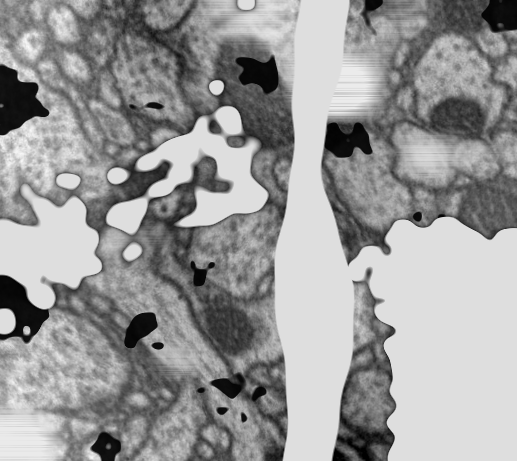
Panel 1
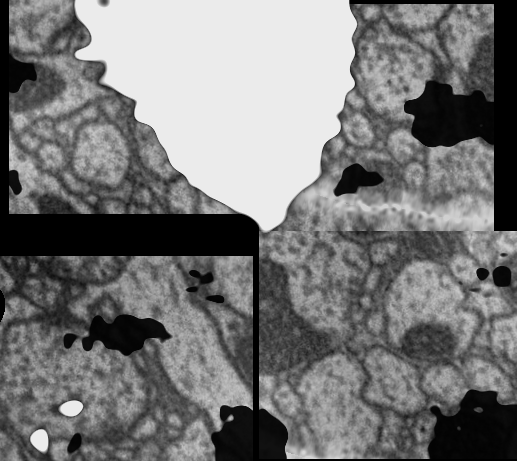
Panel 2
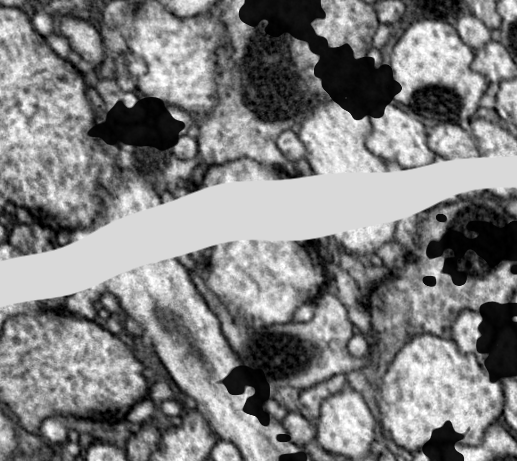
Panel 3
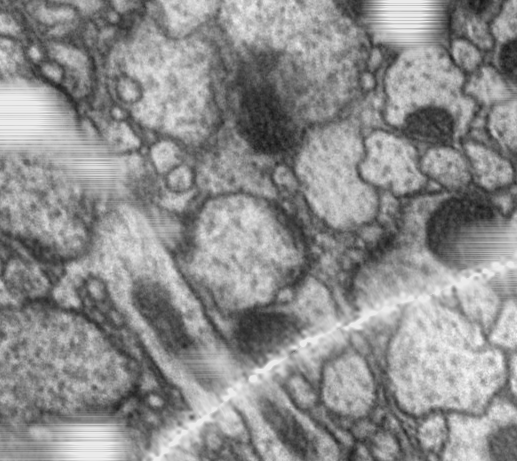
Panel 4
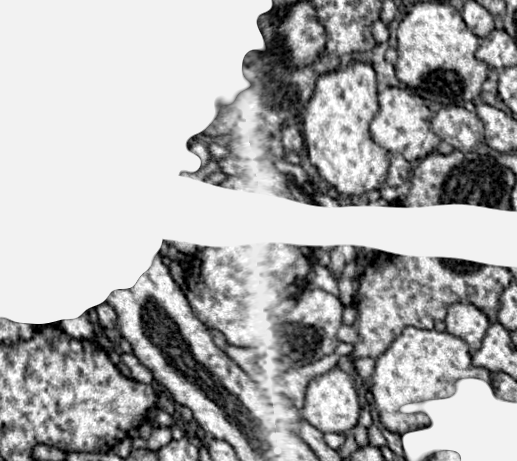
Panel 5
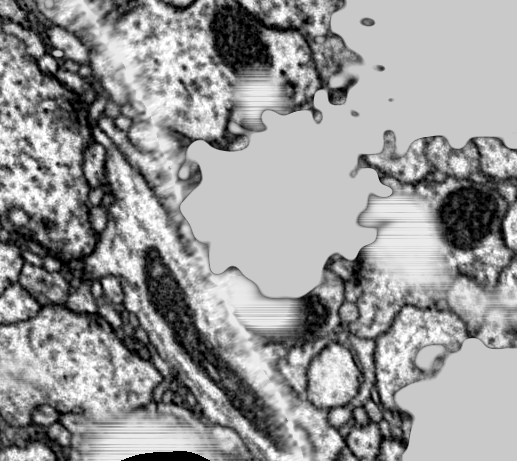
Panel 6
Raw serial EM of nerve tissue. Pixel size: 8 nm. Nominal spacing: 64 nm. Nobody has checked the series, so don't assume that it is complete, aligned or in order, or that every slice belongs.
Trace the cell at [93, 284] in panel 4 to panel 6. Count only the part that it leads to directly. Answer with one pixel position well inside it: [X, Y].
[113, 289]

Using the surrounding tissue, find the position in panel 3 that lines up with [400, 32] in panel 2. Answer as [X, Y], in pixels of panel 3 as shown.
[173, 17]

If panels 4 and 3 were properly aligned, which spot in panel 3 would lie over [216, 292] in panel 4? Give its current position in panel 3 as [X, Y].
[233, 309]

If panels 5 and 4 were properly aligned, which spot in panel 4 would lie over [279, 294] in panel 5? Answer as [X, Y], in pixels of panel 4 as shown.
[277, 283]

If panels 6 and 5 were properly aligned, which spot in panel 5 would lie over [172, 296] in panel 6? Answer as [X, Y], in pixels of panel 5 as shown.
[166, 325]

